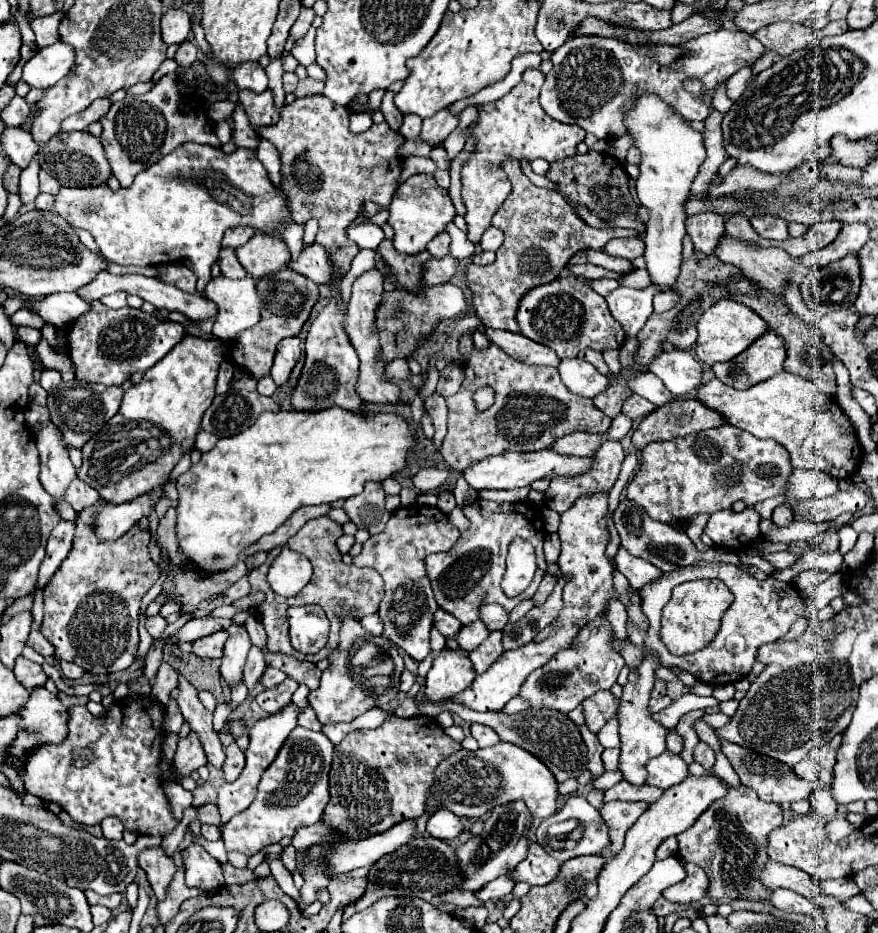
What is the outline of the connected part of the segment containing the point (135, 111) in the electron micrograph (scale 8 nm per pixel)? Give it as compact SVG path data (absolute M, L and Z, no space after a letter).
M168 73L148 93L136 97L128 95L122 101L112 103L110 111L100 119L104 129L100 141L110 161L112 175L120 181L122 187L128 187L134 177L146 169L146 165L140 161L162 159L182 143L194 141L220 147L220 141L214 133L214 121L208 117L206 107L201 107L201 103L196 100L182 99L176 83L176 73Z

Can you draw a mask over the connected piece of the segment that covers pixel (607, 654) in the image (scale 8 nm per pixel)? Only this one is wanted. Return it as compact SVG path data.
M598 619L586 629L582 629L576 637L576 645L558 651L550 663L542 669L530 673L526 683L522 685L520 697L528 699L534 709L554 709L560 713L570 713L584 699L592 697L596 691L612 689L622 671L622 663L616 651L610 649L610 623L606 619Z

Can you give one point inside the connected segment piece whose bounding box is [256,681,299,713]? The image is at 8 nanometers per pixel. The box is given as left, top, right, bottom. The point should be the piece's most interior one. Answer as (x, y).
(273, 700)

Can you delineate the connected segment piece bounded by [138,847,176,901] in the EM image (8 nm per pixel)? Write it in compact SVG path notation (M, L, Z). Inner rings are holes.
M150 847L140 853L138 861L140 861L140 867L148 875L148 881L152 885L158 901L162 901L166 897L166 889L168 889L168 885L174 877L174 871L176 871L174 859L168 857L162 847Z

